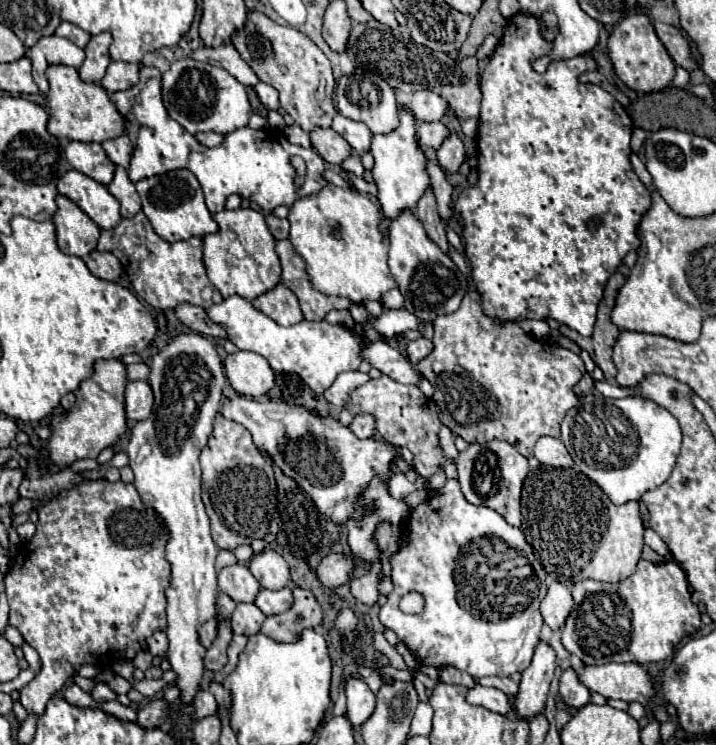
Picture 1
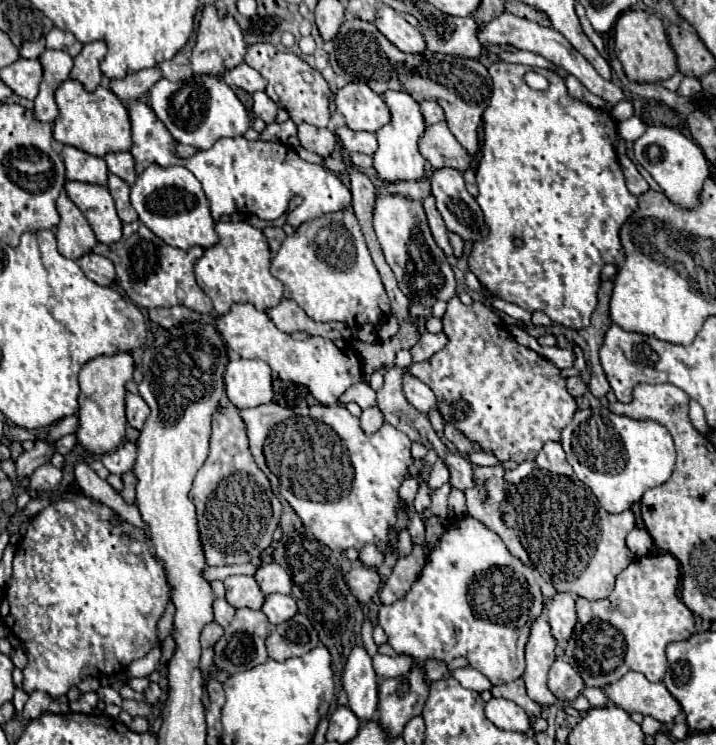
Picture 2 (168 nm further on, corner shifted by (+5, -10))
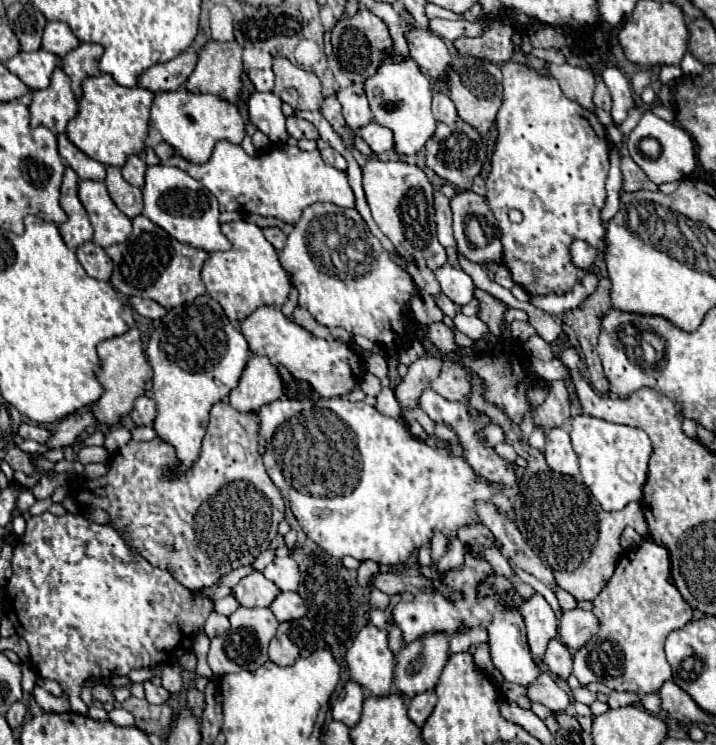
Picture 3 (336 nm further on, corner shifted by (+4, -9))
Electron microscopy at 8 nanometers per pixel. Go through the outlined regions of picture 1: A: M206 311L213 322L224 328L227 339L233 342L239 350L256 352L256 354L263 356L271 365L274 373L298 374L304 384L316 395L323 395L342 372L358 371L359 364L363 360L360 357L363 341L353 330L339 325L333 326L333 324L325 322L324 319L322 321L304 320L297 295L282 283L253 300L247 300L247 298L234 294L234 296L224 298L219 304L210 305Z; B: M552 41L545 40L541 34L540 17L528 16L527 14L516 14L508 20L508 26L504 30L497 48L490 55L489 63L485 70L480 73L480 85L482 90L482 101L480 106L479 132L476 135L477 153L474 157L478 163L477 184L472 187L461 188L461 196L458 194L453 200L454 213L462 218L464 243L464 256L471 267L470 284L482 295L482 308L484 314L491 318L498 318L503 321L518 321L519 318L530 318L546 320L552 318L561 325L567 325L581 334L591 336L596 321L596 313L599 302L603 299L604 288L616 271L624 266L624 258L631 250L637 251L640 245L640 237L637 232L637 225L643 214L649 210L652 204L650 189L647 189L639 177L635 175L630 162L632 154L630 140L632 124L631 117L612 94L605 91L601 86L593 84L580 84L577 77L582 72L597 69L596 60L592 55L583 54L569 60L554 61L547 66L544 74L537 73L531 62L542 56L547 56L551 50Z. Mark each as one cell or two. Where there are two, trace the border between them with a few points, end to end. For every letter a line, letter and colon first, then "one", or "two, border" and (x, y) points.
A: two, border (252, 300), (251, 302), (256, 307), (281, 325), (290, 325), (303, 320)
B: one

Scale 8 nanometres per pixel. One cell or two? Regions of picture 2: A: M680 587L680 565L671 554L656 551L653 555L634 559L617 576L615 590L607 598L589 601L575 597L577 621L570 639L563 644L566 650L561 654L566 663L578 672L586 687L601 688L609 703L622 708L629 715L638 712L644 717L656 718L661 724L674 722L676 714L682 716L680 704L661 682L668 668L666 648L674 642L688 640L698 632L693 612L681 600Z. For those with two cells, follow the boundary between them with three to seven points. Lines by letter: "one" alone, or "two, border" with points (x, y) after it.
A: two, border (660, 682), (651, 681), (640, 671), (631, 670), (601, 688)

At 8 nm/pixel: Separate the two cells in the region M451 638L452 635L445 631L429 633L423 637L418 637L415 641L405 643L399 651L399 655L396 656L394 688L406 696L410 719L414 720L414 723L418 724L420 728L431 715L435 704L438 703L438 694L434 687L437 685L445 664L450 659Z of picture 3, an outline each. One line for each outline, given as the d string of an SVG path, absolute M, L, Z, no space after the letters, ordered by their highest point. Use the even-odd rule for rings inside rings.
M436 631L418 637L415 641L410 641L403 645L399 655L396 656L394 670L394 688L402 692L403 696L410 698L416 695L416 692L428 691L437 685L439 676L443 672L445 664L450 659L450 639L452 635L445 631Z
M430 688L428 691L416 692L416 695L407 699L410 719L414 720L414 723L422 728L437 703L438 694L434 688Z

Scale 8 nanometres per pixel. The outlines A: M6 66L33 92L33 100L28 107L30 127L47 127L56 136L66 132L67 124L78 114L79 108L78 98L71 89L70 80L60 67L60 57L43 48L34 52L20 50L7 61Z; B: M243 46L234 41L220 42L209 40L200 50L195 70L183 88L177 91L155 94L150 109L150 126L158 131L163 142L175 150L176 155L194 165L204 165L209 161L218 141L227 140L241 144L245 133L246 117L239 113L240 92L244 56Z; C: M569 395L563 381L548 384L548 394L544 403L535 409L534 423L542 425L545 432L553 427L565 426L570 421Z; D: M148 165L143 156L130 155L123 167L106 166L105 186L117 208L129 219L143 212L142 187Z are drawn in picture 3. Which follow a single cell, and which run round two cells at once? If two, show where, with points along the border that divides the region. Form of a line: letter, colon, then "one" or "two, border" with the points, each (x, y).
A: two, border (59, 66), (52, 71), (49, 83), (45, 87), (33, 92)
B: two, border (183, 87), (191, 92), (214, 94), (238, 106)
C: one
D: two, border (120, 167), (122, 176), (134, 186), (141, 188)

